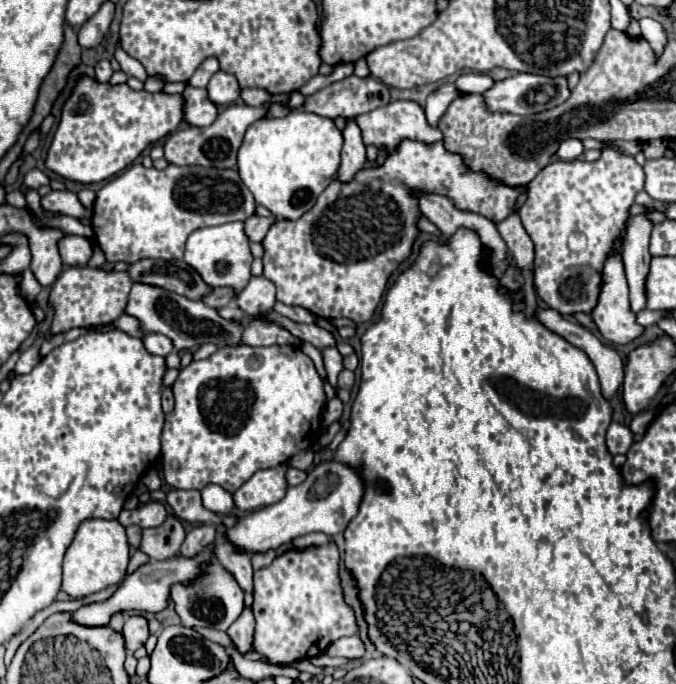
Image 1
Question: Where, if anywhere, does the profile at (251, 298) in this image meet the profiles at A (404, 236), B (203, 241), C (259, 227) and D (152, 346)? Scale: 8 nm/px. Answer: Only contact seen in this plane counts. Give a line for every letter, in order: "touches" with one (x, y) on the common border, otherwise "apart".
A: touches (273, 284)
B: touches (243, 287)
C: apart
D: apart

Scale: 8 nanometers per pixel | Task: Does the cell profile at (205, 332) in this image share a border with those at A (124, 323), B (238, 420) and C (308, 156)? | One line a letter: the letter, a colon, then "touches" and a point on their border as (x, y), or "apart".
A: touches (135, 319)
B: touches (231, 346)
C: apart

